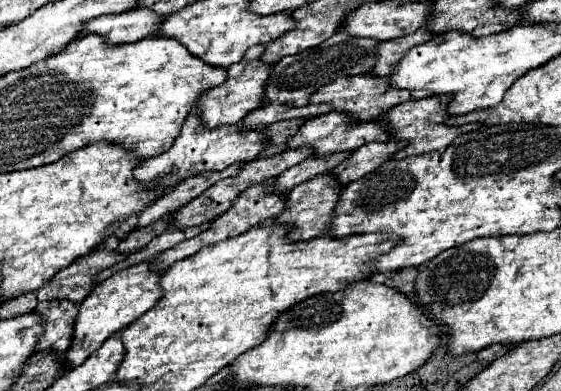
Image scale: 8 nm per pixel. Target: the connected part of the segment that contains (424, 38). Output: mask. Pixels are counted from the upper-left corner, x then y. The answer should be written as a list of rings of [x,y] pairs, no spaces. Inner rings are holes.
[[[417,30],[415,34],[403,36],[403,38],[395,38],[389,42],[383,42],[379,46],[379,62],[375,64],[375,70],[371,72],[373,76],[389,76],[391,70],[397,66],[397,62],[413,48],[419,46],[423,42],[429,42],[431,38],[435,38],[437,34],[431,34],[431,30]]]

